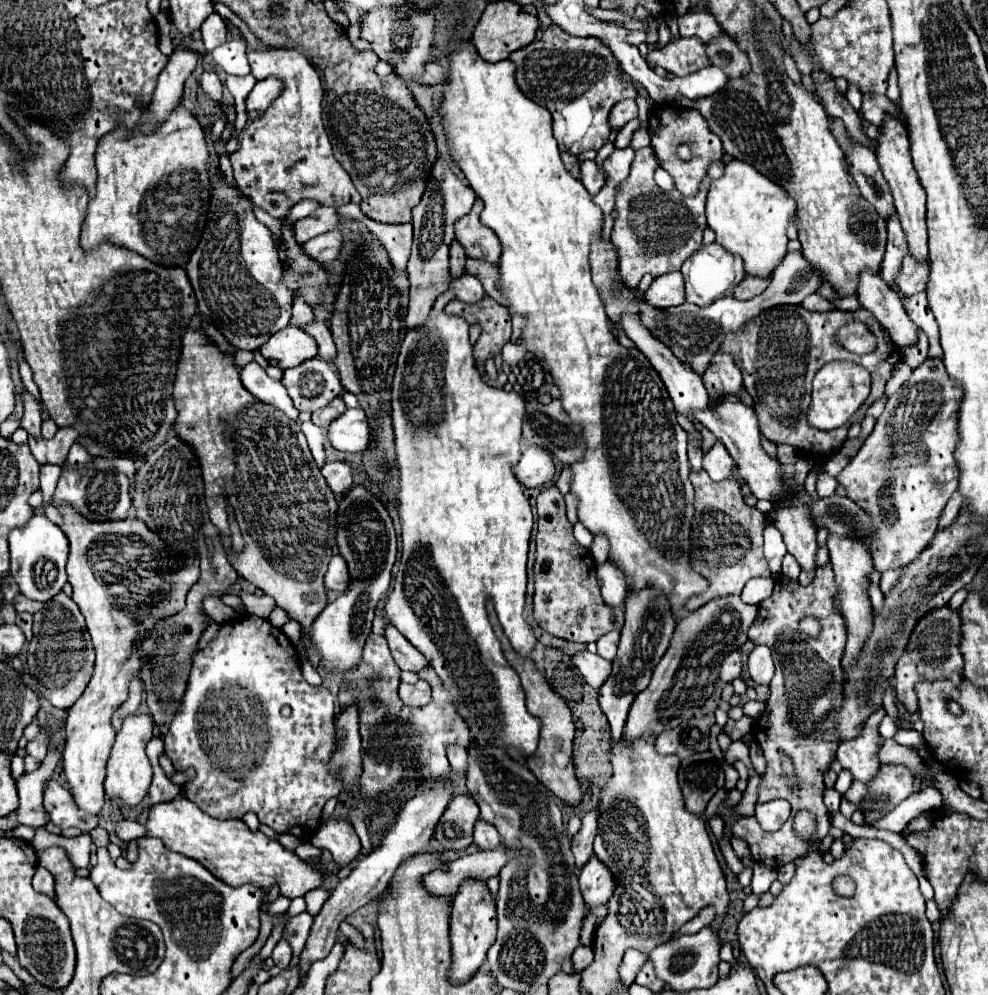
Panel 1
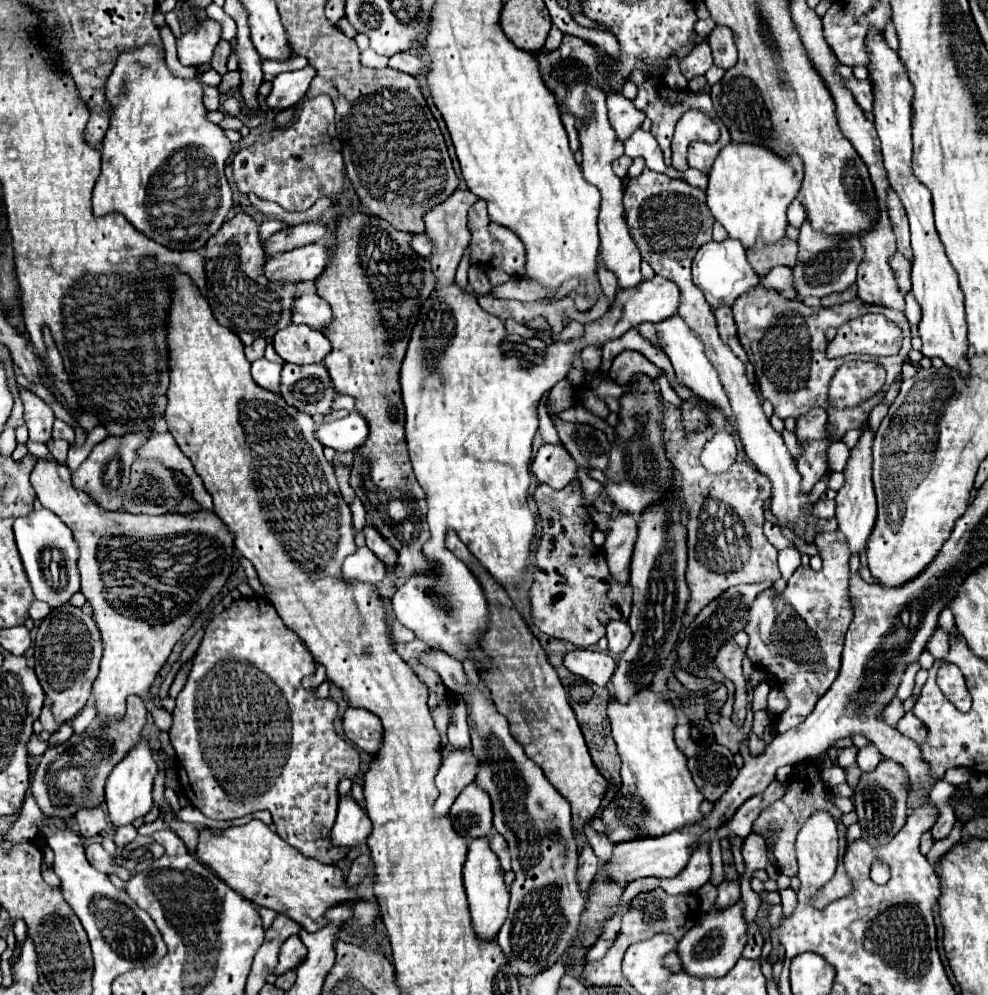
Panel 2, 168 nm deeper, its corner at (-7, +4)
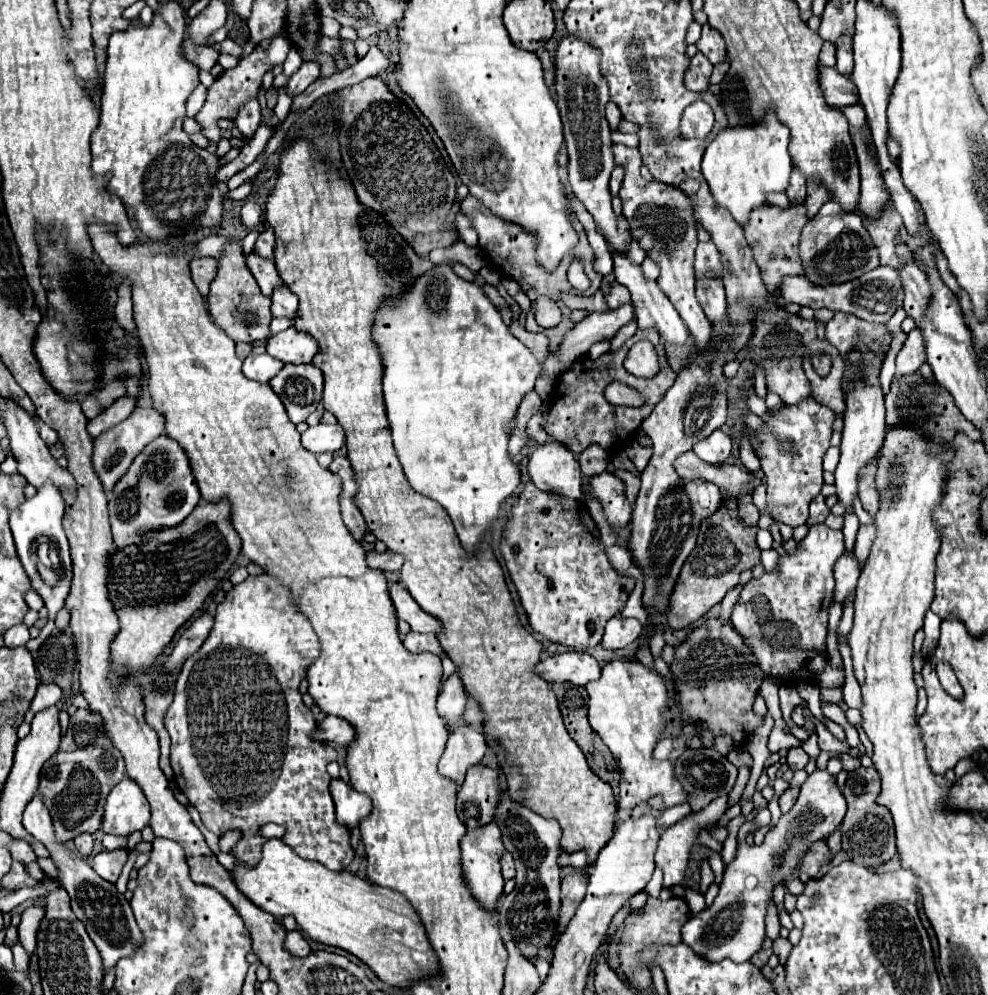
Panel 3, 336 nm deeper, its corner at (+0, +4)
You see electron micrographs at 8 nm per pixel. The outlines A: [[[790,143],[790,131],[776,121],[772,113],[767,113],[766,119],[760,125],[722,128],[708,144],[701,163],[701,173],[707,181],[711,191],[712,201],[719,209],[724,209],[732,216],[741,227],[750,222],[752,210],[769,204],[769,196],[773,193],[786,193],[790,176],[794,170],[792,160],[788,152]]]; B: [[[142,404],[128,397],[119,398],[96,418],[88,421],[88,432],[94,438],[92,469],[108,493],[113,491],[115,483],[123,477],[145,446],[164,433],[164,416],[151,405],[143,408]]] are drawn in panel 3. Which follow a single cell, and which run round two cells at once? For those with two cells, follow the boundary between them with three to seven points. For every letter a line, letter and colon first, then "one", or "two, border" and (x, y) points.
A: one
B: two, border (138, 403), (124, 419), (113, 424), (94, 438)

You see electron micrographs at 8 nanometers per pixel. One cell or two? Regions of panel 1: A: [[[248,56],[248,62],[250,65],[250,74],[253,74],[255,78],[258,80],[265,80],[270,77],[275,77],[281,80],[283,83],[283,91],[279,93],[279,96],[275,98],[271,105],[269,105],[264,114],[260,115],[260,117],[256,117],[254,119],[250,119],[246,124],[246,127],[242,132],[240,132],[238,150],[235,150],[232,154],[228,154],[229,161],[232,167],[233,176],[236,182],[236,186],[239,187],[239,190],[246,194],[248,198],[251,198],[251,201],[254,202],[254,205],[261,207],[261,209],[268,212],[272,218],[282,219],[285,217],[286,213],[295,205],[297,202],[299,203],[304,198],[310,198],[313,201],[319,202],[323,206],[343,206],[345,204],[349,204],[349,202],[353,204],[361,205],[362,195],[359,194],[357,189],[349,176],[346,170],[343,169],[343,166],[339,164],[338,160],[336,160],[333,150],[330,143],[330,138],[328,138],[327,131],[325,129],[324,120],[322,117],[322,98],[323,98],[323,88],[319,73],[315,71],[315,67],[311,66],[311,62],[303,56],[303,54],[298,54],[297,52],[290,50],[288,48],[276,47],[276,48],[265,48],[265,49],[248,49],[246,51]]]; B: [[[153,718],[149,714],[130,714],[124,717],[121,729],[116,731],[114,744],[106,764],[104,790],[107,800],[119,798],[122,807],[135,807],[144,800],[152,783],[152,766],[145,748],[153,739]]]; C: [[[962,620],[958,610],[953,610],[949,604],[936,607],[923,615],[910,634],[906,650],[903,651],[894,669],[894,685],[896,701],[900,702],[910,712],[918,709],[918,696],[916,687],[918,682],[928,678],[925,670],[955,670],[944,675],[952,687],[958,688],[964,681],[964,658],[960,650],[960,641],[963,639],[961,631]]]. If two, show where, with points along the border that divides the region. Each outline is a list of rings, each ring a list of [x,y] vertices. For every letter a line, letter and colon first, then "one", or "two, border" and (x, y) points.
A: one
B: one
C: one

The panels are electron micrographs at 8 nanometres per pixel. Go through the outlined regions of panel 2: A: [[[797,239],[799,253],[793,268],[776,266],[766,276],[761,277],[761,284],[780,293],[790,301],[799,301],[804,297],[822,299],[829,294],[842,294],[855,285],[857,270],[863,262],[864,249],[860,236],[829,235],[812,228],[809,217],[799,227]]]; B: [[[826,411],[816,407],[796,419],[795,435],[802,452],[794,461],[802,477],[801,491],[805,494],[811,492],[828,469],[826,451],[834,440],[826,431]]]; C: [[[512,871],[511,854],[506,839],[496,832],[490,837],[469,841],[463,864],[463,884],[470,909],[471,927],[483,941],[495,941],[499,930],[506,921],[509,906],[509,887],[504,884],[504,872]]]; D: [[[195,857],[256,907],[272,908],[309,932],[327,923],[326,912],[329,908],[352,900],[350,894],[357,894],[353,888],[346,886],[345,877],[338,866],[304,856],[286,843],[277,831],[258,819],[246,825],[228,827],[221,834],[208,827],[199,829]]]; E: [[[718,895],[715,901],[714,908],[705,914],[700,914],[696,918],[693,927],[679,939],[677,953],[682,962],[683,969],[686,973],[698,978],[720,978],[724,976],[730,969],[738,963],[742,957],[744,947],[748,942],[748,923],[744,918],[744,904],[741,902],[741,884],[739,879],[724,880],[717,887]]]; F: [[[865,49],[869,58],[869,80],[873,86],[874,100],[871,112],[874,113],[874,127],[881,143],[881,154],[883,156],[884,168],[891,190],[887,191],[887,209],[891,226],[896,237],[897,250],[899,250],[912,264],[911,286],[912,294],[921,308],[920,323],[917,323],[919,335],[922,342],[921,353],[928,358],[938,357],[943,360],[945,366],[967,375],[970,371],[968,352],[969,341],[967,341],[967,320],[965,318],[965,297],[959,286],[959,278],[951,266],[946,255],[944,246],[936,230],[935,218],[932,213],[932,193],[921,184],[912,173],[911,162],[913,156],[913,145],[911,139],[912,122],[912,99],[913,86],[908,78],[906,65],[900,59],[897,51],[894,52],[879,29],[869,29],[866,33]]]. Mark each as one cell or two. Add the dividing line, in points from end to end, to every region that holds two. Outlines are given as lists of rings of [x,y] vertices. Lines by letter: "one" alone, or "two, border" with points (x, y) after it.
A: two, border (791, 268), (794, 289), (800, 299)
B: one
C: two, border (489, 837), (490, 848), (496, 854), (499, 864), (504, 871)
D: one
E: two, border (740, 899), (728, 907), (714, 908)
F: two, border (891, 190), (897, 195), (903, 205), (908, 220), (912, 263)

